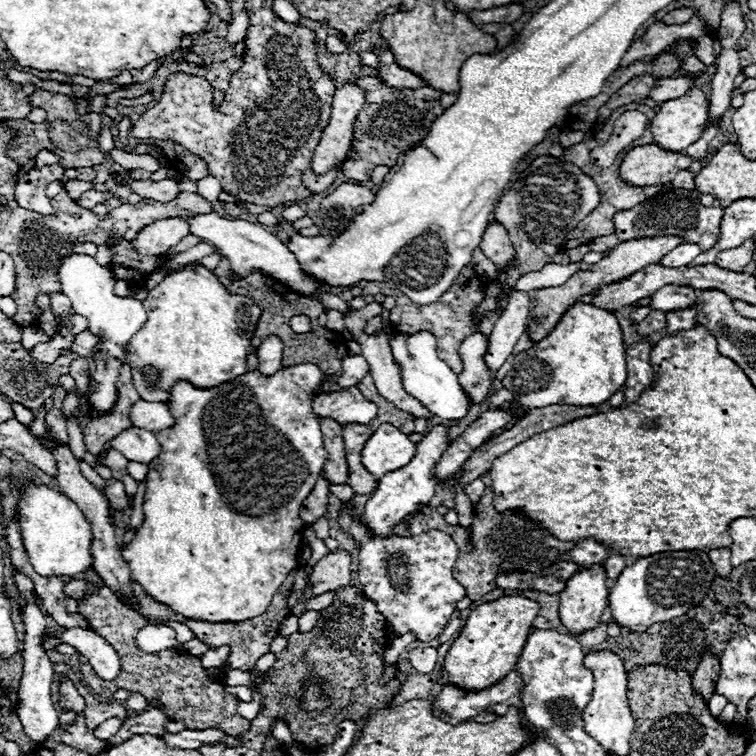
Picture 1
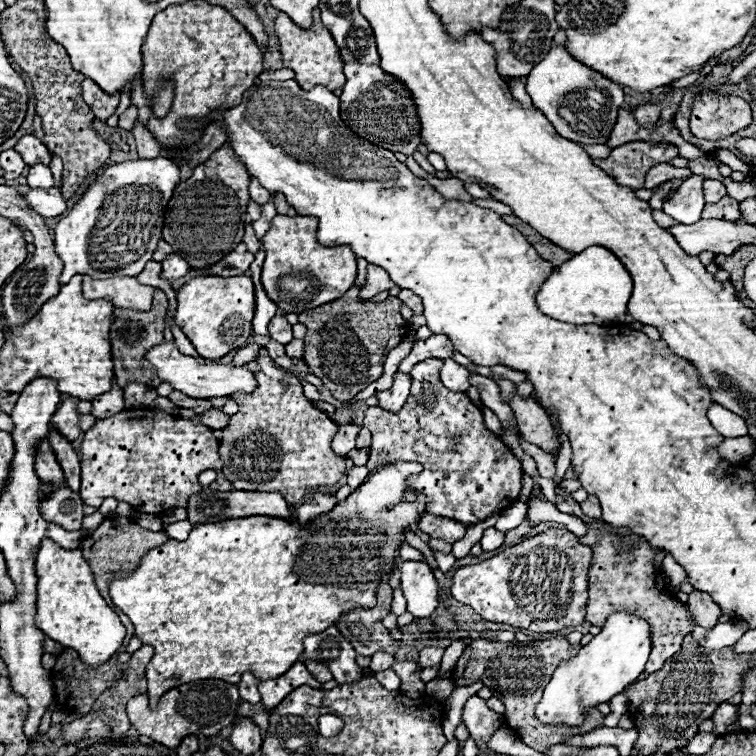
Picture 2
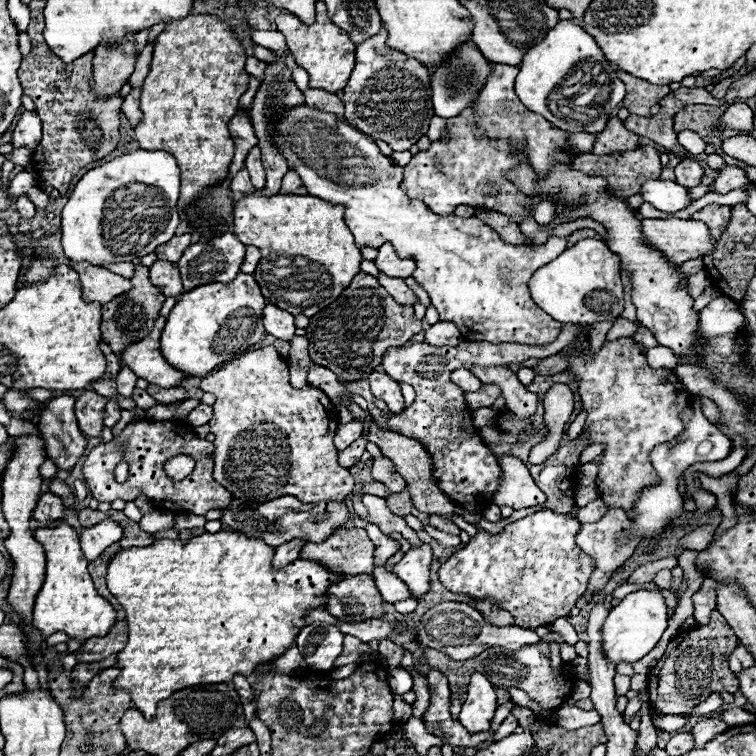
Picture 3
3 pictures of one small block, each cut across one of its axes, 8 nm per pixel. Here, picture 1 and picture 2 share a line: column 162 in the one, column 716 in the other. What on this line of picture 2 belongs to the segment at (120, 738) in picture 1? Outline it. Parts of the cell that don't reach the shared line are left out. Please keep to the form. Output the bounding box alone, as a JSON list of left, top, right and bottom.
[712,702,738,734]

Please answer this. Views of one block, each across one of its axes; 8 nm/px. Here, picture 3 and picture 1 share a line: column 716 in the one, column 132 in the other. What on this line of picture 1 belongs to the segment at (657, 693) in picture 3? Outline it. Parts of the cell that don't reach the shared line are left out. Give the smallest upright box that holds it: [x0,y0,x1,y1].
[78,568,250,736]

